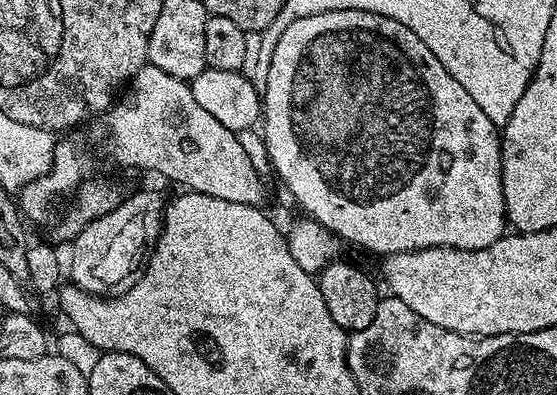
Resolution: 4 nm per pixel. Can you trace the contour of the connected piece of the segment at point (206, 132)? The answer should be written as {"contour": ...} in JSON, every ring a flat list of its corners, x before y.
{"contour":[[144,66,134,74,105,119,110,151,120,166,155,171,179,183,182,186,179,188,220,197,220,201,263,206,266,187,258,176,253,157,234,136,232,128,225,127,219,116,206,112,196,102,187,80,172,77,172,73,164,73,164,69]]}

